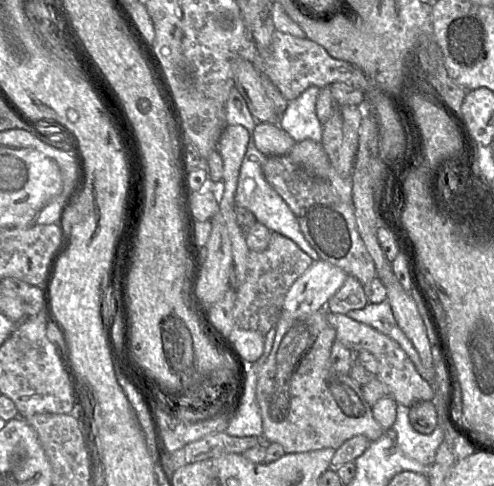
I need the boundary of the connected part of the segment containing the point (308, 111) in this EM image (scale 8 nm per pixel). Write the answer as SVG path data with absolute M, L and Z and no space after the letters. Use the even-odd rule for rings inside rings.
M317 86L307 88L299 97L288 102L286 111L279 118L278 125L296 143L306 139L322 142L323 126L316 113L320 90Z

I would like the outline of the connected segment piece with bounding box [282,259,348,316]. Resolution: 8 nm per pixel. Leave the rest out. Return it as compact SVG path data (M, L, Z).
M322 259L313 261L287 292L283 314L307 316L325 308L347 276L344 270Z

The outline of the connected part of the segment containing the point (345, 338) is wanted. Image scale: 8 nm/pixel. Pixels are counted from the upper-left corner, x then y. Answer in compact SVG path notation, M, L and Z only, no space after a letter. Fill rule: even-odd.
M329 312L327 320L335 329L335 341L339 341L353 352L367 350L375 356L379 364L379 371L376 376L388 386L391 396L398 404L411 407L416 403L433 399L434 391L432 387L419 374L414 363L396 341L366 324L353 320L345 314Z

